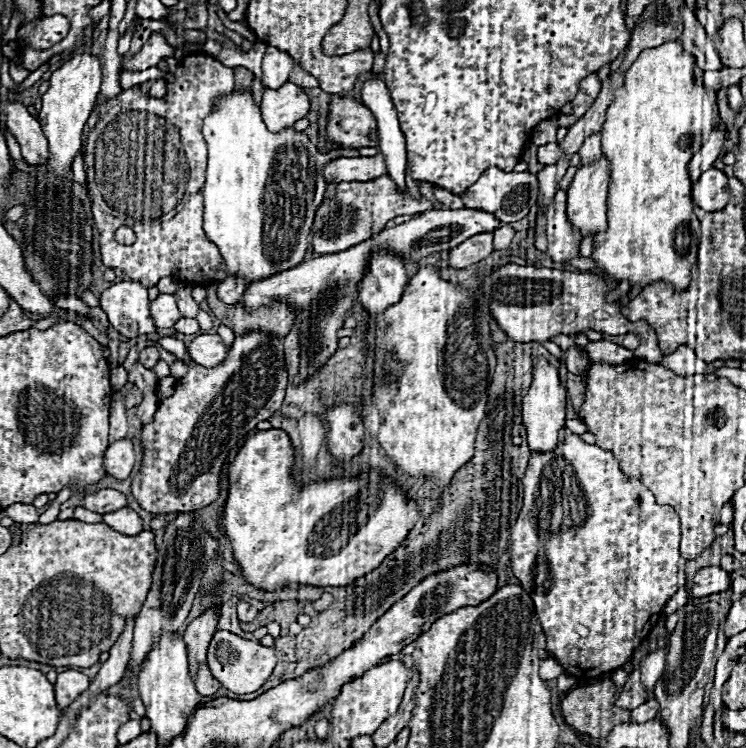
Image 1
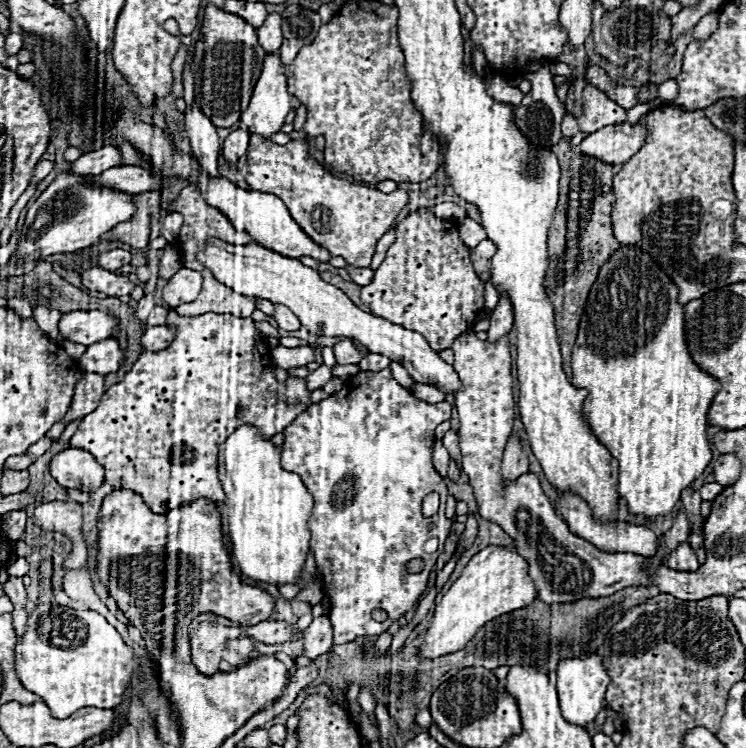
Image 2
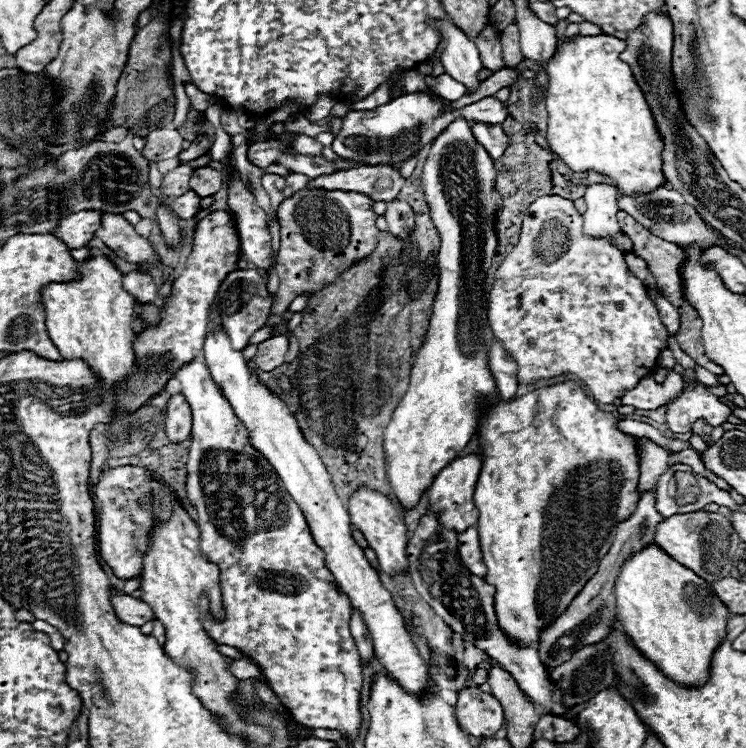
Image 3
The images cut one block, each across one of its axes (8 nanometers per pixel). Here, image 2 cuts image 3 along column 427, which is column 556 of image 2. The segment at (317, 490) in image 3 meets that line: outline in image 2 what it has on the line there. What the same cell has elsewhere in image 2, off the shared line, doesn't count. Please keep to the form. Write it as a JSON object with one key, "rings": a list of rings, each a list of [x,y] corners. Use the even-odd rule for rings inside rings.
{"rings":[[[586,652],[578,658],[560,660],[556,666],[556,676],[558,676],[556,688],[558,688],[558,698],[560,698],[560,708],[562,708],[564,718],[580,726],[592,724],[604,706],[604,692],[610,684],[610,676],[606,674],[602,666],[602,658],[594,652]]]}

